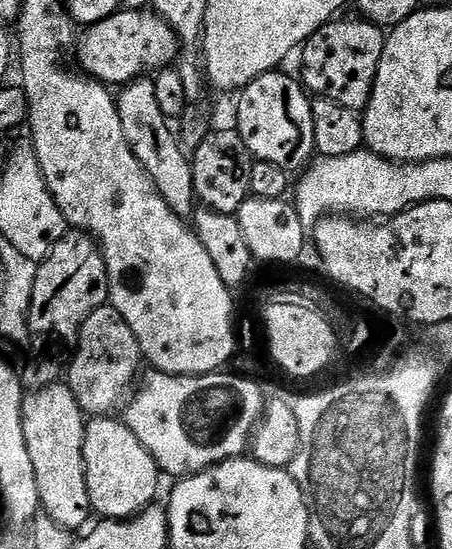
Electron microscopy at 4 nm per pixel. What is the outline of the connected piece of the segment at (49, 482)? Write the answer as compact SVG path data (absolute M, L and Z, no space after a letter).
M56 380L24 397L23 431L29 460L33 460L33 476L37 476L42 513L48 514L64 530L82 531L88 525L87 517L93 514L83 459L87 422L83 409L66 384Z

